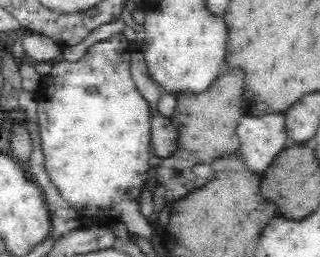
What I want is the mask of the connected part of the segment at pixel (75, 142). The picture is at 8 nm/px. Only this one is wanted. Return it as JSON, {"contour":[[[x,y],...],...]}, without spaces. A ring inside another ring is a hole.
{"contour":[[[122,32],[115,33],[89,45],[78,61],[55,61],[51,72],[42,76],[39,87],[33,92],[45,169],[69,207],[76,209],[79,217],[115,217],[127,226],[132,235],[149,238],[148,218],[141,213],[139,197],[150,169],[147,161],[151,145],[151,117],[148,102],[136,89],[129,74],[130,53],[131,40],[123,37]]]}

